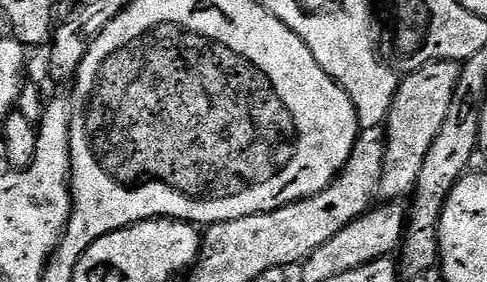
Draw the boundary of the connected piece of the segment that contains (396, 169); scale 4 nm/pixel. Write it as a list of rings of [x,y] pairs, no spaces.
[[[432,61],[426,67],[407,74],[396,88],[386,122],[388,146],[384,174],[380,180],[381,198],[404,199],[415,193],[422,163],[446,120],[450,99],[454,99],[454,87],[458,87],[460,67],[461,62],[458,61]]]

